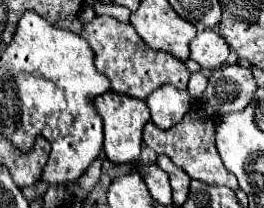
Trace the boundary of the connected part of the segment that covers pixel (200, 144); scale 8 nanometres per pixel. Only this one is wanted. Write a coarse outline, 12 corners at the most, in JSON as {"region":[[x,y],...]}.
{"region":[[193,105],[143,141],[191,179],[239,189],[215,145],[215,119]]}

